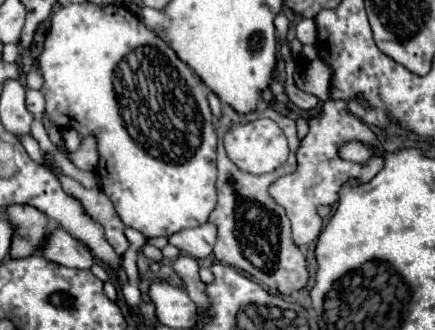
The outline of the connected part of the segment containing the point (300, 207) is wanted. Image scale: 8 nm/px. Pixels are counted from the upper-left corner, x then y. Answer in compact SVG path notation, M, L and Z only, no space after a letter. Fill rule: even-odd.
M327 99L323 103L321 113L317 117L309 119L309 133L301 141L301 147L297 151L297 161L299 161L297 171L291 173L291 175L285 175L281 179L277 179L275 185L271 187L271 197L281 207L285 207L287 217L291 219L293 239L295 239L295 243L299 247L305 245L305 243L313 243L319 237L319 233L321 233L323 221L317 215L317 207L319 205L335 205L337 199L339 199L339 187L347 179L355 177L359 181L369 181L371 177L375 177L375 173L383 165L379 157L371 157L371 161L365 163L365 165L357 165L357 163L339 159L339 155L337 155L339 145L343 141L351 141L351 139L357 139L357 141L363 141L363 143L367 143L367 145L371 145L375 149L381 149L375 133L365 123L361 123L357 117L353 117L347 111L347 107L345 107L343 101Z

